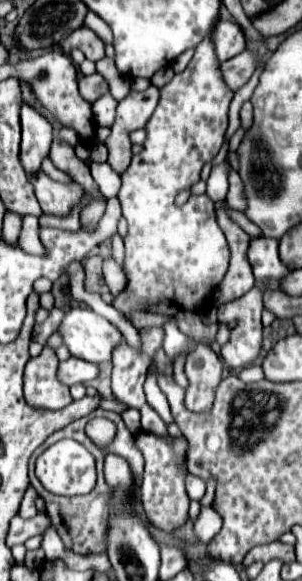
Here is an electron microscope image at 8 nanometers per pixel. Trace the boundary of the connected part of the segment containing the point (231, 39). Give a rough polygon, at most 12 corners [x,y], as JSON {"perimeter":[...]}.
{"perimeter":[[222,17],[210,33],[218,61],[246,49],[238,23]]}

